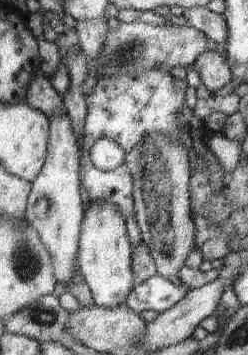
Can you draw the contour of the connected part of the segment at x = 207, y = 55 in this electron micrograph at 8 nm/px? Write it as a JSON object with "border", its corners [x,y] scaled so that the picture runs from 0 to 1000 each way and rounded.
{"border":[[[835,141],[810,149],[782,177],[794,206],[810,214],[810,231],[835,245],[851,273],[867,273],[871,256],[931,231],[931,200],[883,146]]]}

